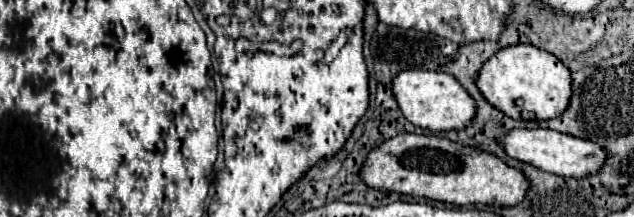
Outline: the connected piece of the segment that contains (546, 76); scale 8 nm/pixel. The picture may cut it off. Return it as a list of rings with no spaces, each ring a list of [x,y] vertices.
[[[516,44],[494,54],[478,74],[478,88],[486,100],[514,120],[534,116],[536,120],[558,118],[570,104],[572,72],[554,54],[530,44]]]

